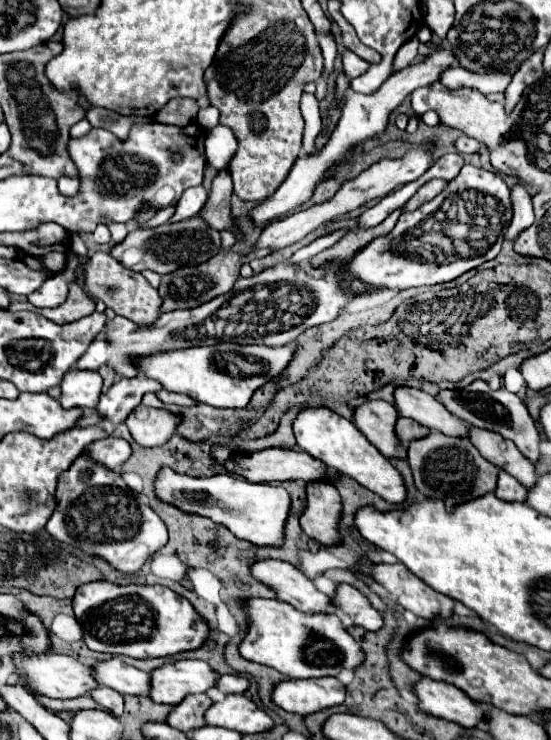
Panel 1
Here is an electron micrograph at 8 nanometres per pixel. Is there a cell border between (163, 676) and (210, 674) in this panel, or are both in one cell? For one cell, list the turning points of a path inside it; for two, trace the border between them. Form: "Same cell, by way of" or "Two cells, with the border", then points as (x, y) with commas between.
Same cell, by way of (186, 676)

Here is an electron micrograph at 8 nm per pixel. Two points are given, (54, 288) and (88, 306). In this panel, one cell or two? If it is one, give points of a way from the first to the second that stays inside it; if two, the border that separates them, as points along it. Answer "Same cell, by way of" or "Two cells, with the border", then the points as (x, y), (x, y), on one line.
Two cells, with the border (25, 300), (39, 308), (57, 307), (58, 305), (64, 303), (64, 301), (67, 299), (69, 284), (71, 282), (74, 282), (75, 280)

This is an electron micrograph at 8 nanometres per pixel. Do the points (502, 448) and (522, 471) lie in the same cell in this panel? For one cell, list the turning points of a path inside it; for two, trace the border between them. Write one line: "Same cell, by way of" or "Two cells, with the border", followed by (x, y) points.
Same cell, by way of (511, 459)

